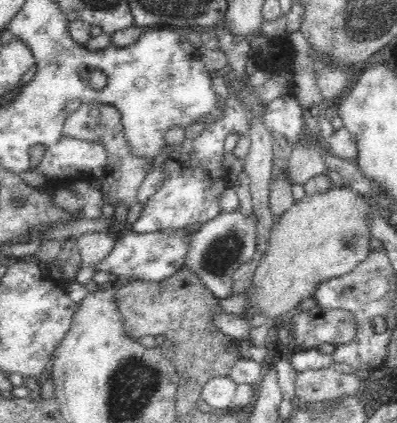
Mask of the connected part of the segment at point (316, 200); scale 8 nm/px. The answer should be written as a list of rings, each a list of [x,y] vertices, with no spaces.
[[[334,186],[325,194],[305,195],[300,201],[293,203],[277,221],[274,221],[268,235],[267,250],[258,259],[251,286],[248,287],[247,306],[259,308],[257,312],[267,318],[279,318],[287,312],[295,311],[301,300],[311,298],[318,286],[339,275],[347,274],[371,252],[369,240],[373,238],[369,230],[366,216],[377,209],[372,200],[366,199],[347,186]]]

